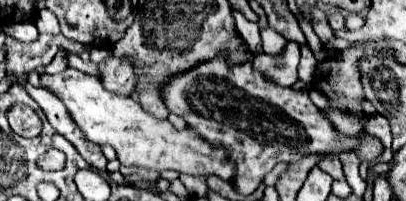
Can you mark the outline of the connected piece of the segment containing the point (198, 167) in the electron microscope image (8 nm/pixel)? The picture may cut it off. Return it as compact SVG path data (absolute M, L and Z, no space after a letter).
M66 68L64 72L54 76L44 74L40 80L64 102L64 106L68 108L80 130L86 134L86 138L96 144L110 144L124 166L142 166L160 172L176 170L182 174L204 178L214 174L226 182L234 180L236 166L232 160L228 160L226 150L222 146L214 148L208 140L204 140L198 132L194 132L188 126L176 130L168 120L154 118L132 96L120 96L116 92L106 90L100 78L74 68Z

